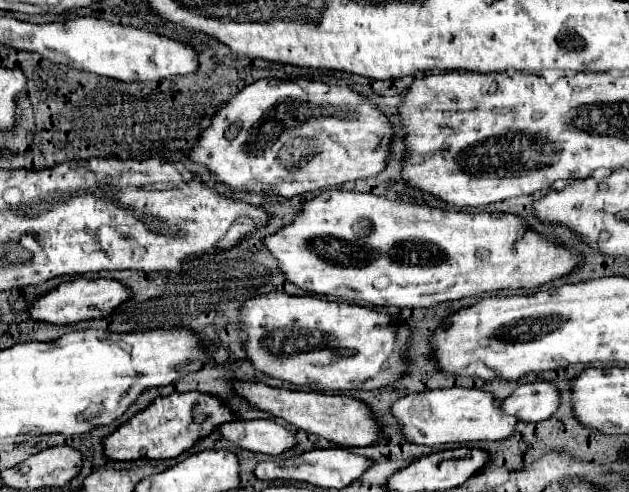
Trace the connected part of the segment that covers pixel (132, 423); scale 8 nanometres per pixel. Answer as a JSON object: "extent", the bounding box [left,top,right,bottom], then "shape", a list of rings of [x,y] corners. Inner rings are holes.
{"extent":[103,392,233,460],"shape":[[[187,392],[187,394],[171,394],[155,398],[145,410],[137,412],[129,418],[123,426],[119,426],[113,434],[103,440],[103,454],[109,460],[137,460],[137,458],[151,458],[151,460],[165,460],[175,458],[187,448],[191,448],[199,438],[207,436],[213,428],[223,422],[233,420],[231,410],[219,404],[217,398],[201,392]],[[197,416],[205,416],[203,422]]]}

